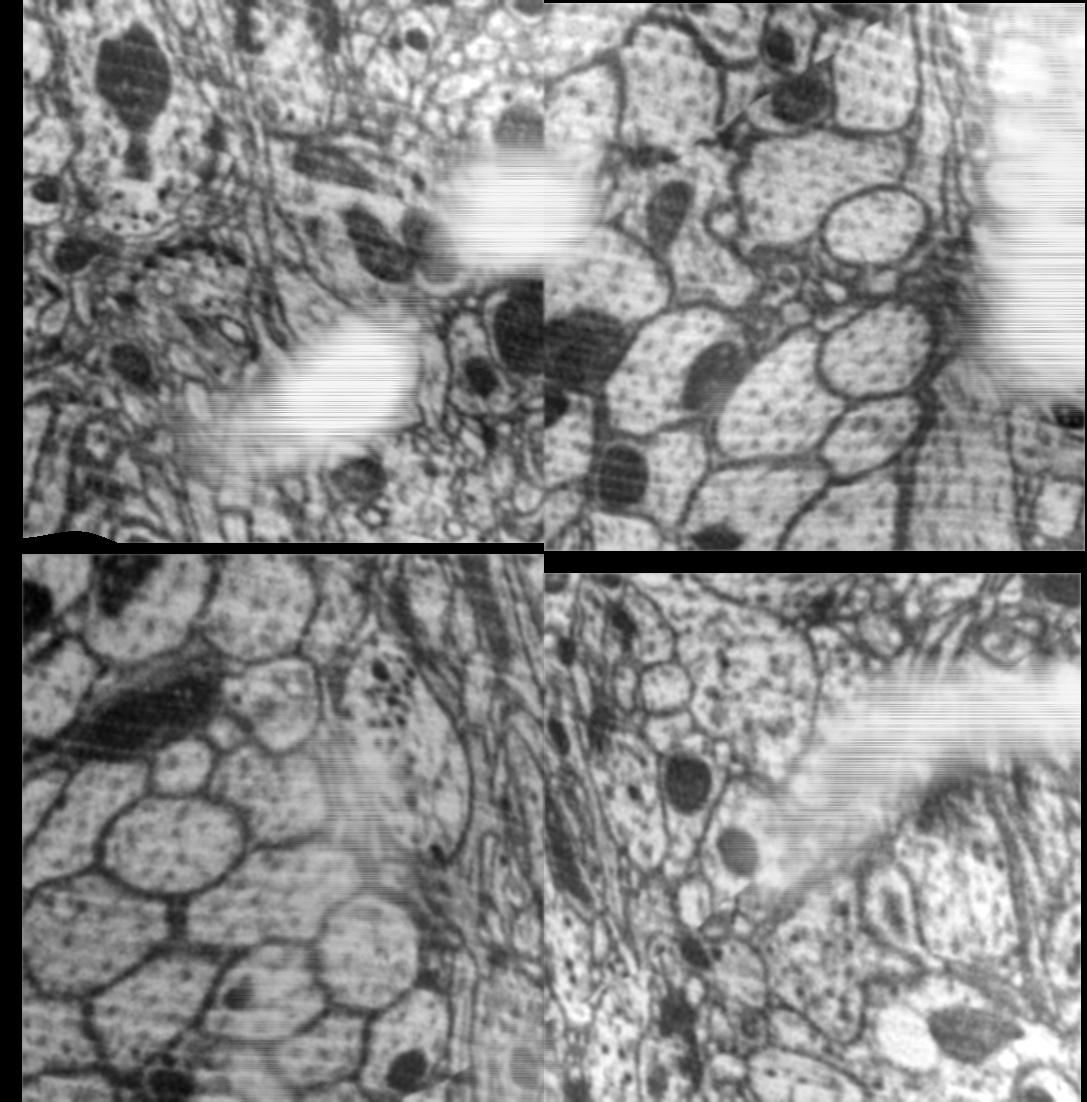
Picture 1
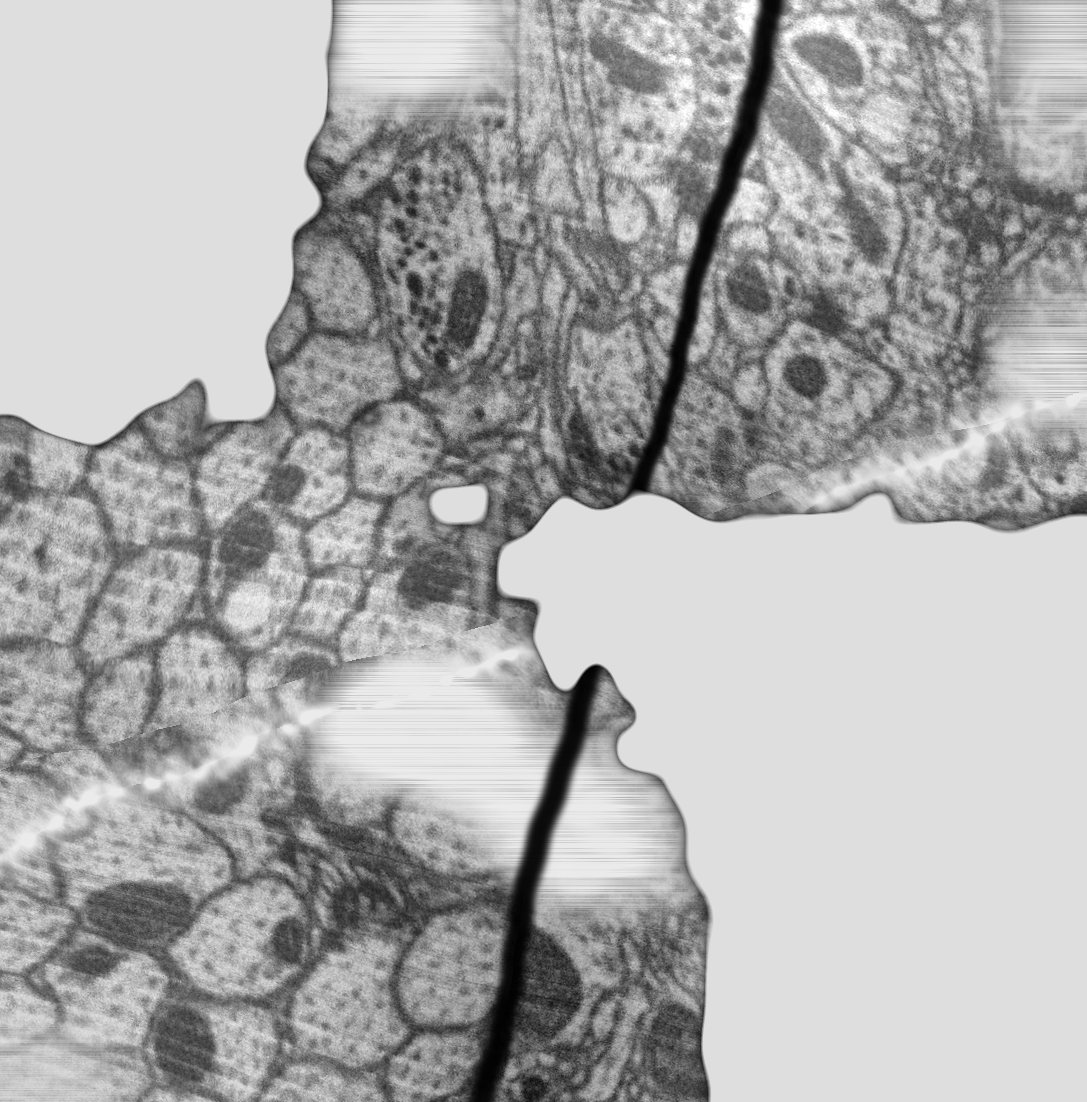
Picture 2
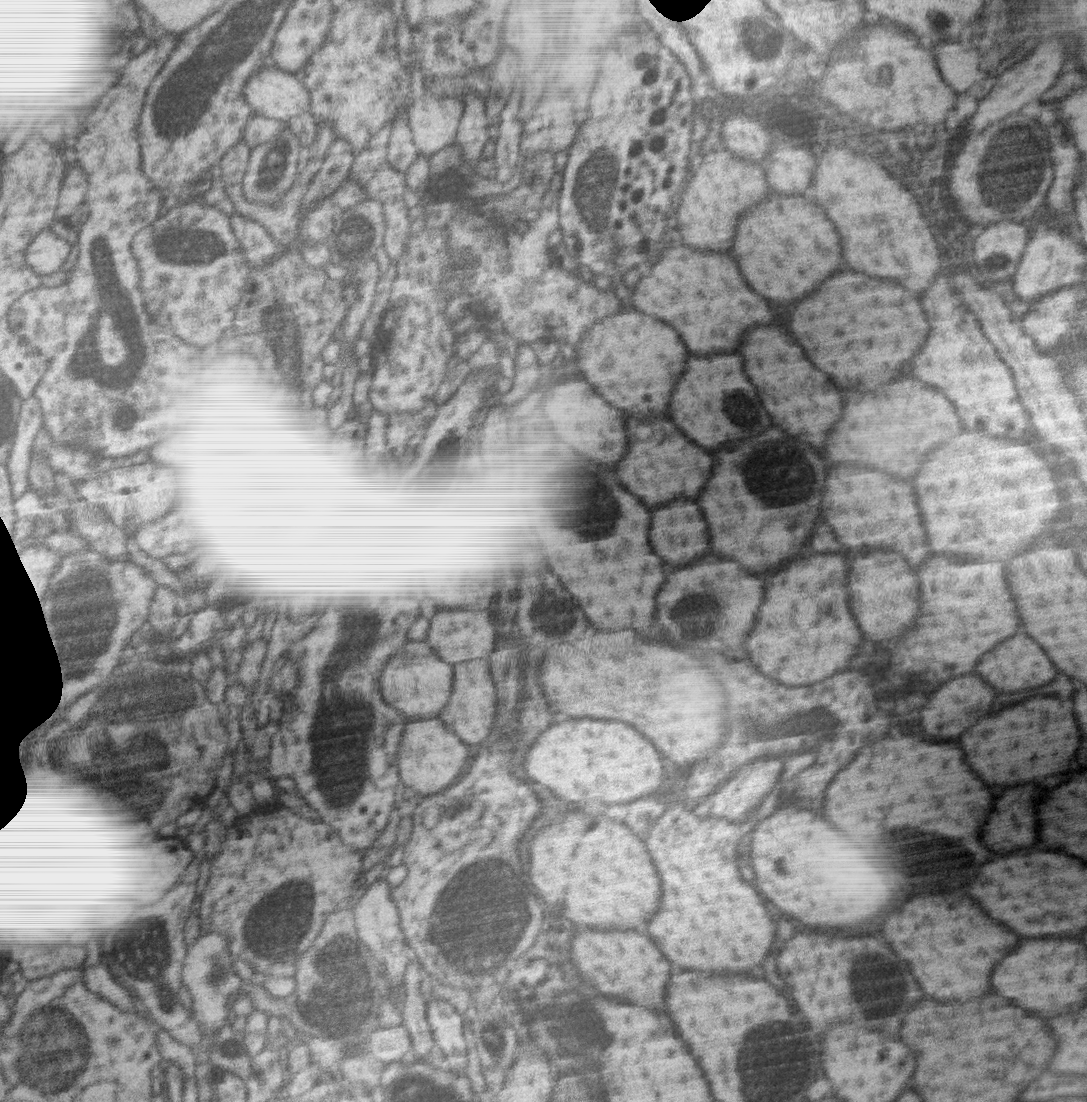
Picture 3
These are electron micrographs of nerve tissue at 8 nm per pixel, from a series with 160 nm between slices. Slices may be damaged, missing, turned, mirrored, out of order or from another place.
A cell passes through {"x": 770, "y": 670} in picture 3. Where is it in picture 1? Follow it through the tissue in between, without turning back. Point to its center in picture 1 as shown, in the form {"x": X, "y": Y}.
{"x": 675, "y": 95}

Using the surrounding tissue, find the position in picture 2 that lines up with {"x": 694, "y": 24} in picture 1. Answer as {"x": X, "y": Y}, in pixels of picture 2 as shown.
{"x": 208, "y": 626}

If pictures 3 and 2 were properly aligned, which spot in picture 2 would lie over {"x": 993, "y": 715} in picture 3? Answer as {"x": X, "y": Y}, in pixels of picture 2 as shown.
{"x": 64, "y": 786}

